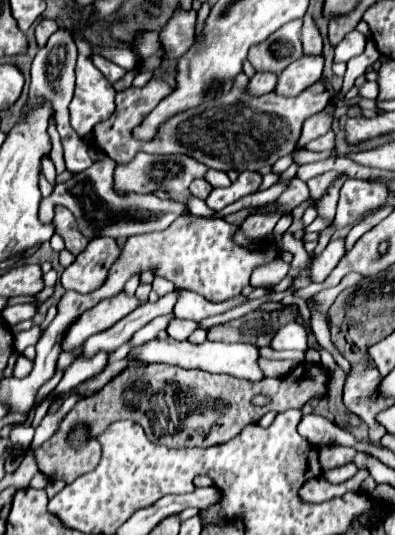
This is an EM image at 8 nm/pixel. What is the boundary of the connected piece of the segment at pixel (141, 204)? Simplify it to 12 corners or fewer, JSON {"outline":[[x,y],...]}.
{"outline":[[110,158],[42,198],[38,218],[66,206],[86,238],[166,230],[186,202],[120,194]]}

